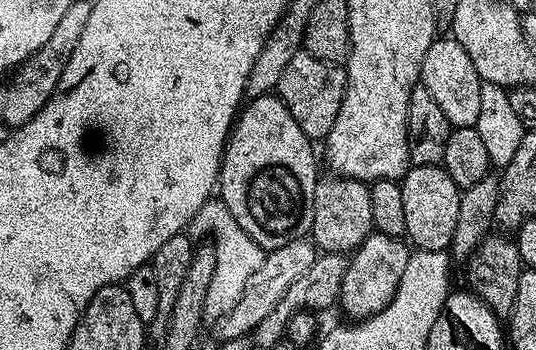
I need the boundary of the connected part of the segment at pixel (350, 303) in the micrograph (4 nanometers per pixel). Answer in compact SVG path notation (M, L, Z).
M371 233L359 245L357 251L349 256L346 264L344 281L338 294L338 303L340 308L342 307L343 313L351 315L349 318L354 321L361 321L372 317L376 313L380 313L380 309L384 309L388 305L388 301L392 301L392 297L400 285L400 277L404 277L404 268L408 265L410 252L411 248L408 246L405 238L397 239L396 237Z

